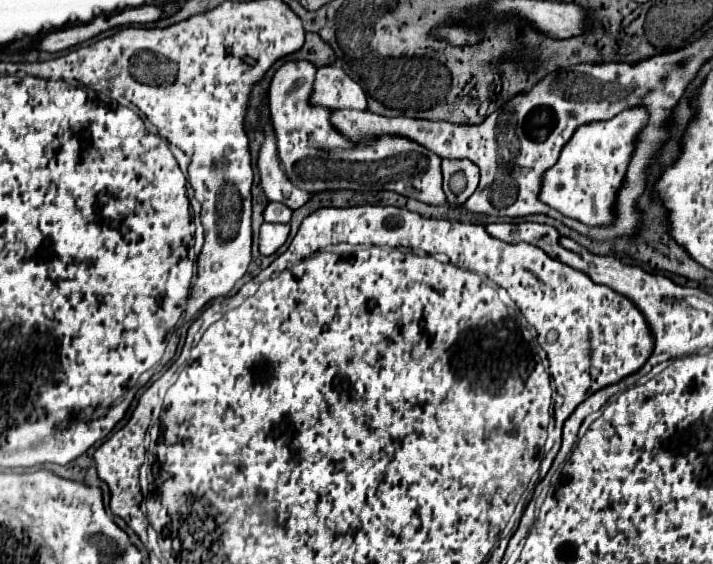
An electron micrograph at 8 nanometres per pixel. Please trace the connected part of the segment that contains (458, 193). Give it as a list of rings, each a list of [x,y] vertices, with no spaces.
[[[444,160],[444,194],[452,206],[462,206],[478,186],[478,166],[470,160]]]

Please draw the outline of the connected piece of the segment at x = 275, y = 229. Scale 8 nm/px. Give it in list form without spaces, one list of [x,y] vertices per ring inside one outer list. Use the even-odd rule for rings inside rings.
[[[262,224],[260,228],[260,252],[264,256],[274,254],[288,238],[290,224]]]

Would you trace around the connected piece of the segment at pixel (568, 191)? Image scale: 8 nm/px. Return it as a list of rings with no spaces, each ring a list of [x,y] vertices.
[[[632,108],[618,116],[626,116],[626,118],[614,116],[612,120],[606,122],[592,122],[580,126],[574,132],[572,140],[564,146],[554,170],[546,172],[542,178],[542,190],[540,190],[542,202],[556,208],[568,218],[576,218],[590,226],[600,226],[600,224],[606,226],[614,220],[612,214],[614,198],[620,188],[622,176],[626,174],[626,166],[630,162],[636,136],[642,124],[646,124],[648,114],[644,108]]]

